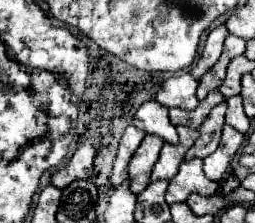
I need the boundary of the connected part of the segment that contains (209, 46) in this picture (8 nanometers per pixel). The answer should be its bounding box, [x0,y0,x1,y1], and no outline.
[190,25,228,79]

